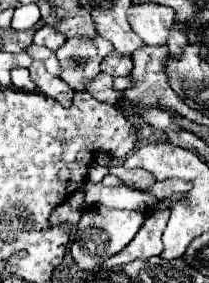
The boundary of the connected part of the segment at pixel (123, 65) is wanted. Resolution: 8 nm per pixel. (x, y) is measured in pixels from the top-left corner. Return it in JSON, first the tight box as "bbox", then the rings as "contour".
{"bbox":[101,52,133,76],"contour":[[[111,52],[109,56],[103,58],[101,70],[109,76],[129,76],[133,70],[133,60],[131,56],[121,56],[119,52]]]}

